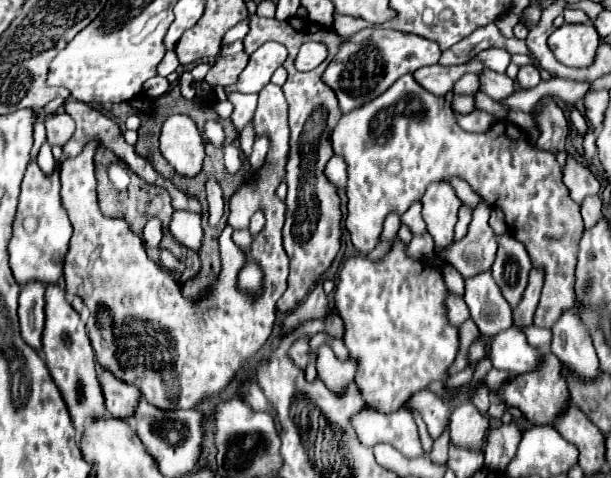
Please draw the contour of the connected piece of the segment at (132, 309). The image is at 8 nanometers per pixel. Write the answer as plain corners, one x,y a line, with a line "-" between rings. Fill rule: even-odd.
269,83
259,91
259,107
253,117
253,129
257,137
269,137
271,147
265,157
265,163
258,169
258,178
251,185
241,186
230,199
230,215
228,224
222,231
219,242
221,259
221,271
213,287
199,299
189,301
181,295
179,283
173,279
169,271
163,271
159,265
155,265
147,253
143,239
135,235
129,225
123,219
109,219
99,211
97,205
97,179
95,179
95,165
93,157
97,147
101,147
99,139
87,141
83,151
75,157
69,157
61,161
61,199
63,207
69,213
69,219
73,223
73,237
71,247
65,257
65,289
73,295
79,295
91,317
87,321
87,333
91,337
93,349
97,353
97,363
113,373
117,379
127,381
131,385
137,385
147,403
159,409
193,409
201,401
219,395
231,379
237,375
237,371
267,343
275,319
277,299
287,289
287,273
289,273
289,259
281,245
281,229
285,221
285,203
275,195
275,189
279,186
285,175
287,153
289,153
289,127
287,127
287,101
283,97
283,91
279,85
-
261,209
265,213
265,229
255,237
250,254
244,253
232,241
233,229
248,228
252,215
-
255,262
261,265
265,273
265,291
257,301
247,301
243,295
235,293
235,283
241,269
-
173,349
173,361
165,361
171,355

